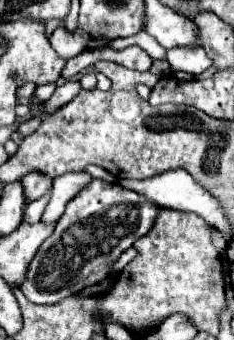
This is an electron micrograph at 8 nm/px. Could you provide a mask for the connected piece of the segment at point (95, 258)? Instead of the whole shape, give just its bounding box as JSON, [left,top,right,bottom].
[21,179,157,305]

